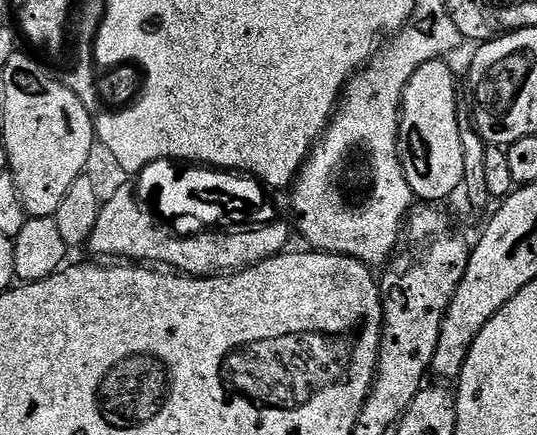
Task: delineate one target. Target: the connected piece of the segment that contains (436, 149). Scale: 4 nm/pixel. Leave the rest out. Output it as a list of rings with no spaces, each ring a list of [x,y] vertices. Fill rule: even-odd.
[[[436,58],[423,64],[407,84],[401,101],[401,163],[407,182],[411,184],[414,199],[425,204],[441,204],[444,198],[462,189],[465,181],[463,172],[463,127],[457,119],[457,78],[448,66],[448,61]]]

